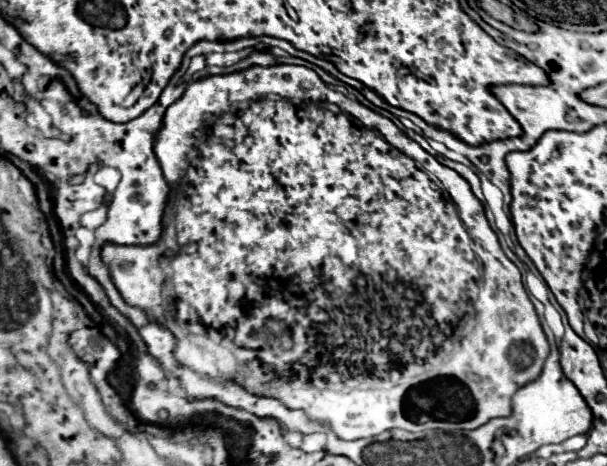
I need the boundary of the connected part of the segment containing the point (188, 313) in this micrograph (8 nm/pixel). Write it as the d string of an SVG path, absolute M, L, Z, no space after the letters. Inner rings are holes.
M274 64L274 66L268 66L268 68L260 68L260 66L256 66L256 68L248 68L248 70L244 70L244 72L232 72L232 74L224 74L224 76L208 76L208 78L204 78L204 80L196 80L194 84L190 84L188 88L186 88L186 92L184 92L184 96L178 100L178 102L174 102L168 110L166 110L166 116L164 116L164 126L162 126L162 130L160 130L160 134L156 136L156 156L158 156L158 160L160 160L160 164L162 164L162 170L164 170L164 176L166 176L166 180L170 182L170 186L172 188L178 188L176 184L184 184L184 188L180 188L182 190L182 196L180 196L180 200L178 200L178 216L176 216L176 232L178 232L178 244L180 244L180 252L176 252L174 254L174 258L172 258L172 250L164 244L164 242L158 242L158 244L154 244L154 246L114 246L114 244L106 244L104 248L102 248L102 260L106 262L106 266L112 270L110 274L112 274L112 280L114 280L114 284L116 284L116 288L120 290L120 294L122 294L122 298L128 302L128 304L132 304L132 306L138 306L138 308L144 308L150 316L154 316L154 318L158 318L158 322L160 324L164 324L166 328L170 328L176 336L178 336L178 348L176 348L176 358L180 360L180 364L184 364L184 366L188 366L188 368L192 368L192 370L196 370L198 374L202 374L202 376L206 376L206 378L210 378L210 380L230 380L230 378L234 378L238 384L244 384L244 388L248 388L248 392L252 392L252 394L260 394L260 396L274 396L274 398L278 398L278 400L284 400L284 404L288 406L288 408L302 408L310 418L314 418L314 420L320 420L320 422L326 422L326 424L330 424L330 428L334 430L334 434L336 436L340 436L342 440L356 440L356 438L370 438L370 436L376 436L376 434L382 434L384 430L390 430L390 428L404 428L404 430L412 430L412 432L426 432L426 430L442 430L442 432L458 432L458 430L472 430L472 428L478 428L478 426L482 426L484 422L488 422L490 418L496 418L496 416L508 416L510 414L510 398L512 398L512 394L520 388L520 386L524 386L528 380L536 380L536 376L540 376L540 368L542 368L542 364L544 364L544 360L546 360L546 356L548 356L548 352L550 352L550 346L548 346L548 340L546 340L546 336L544 336L544 332L542 332L542 326L540 326L540 322L538 322L538 316L536 316L536 310L534 310L534 306L532 306L532 302L528 300L528 294L526 294L526 290L524 290L524 286L522 286L522 280L520 280L520 270L506 258L506 254L502 252L502 248L500 248L500 244L498 244L498 238L496 238L496 234L492 232L492 228L488 226L488 220L486 220L486 216L484 216L484 206L480 204L480 200L472 194L472 190L470 190L470 186L468 186L468 182L464 180L464 178L460 178L454 170L450 170L450 168L446 168L446 166L442 166L434 156L430 156L428 152L424 152L414 140L410 140L410 138L406 138L402 131L399 128L396 128L388 118L384 118L384 116L380 116L380 114L376 114L376 112L372 112L372 110L368 110L368 108L364 108L362 104L358 104L358 101L346 98L344 94L330 88L330 86L326 86L320 78L318 78L318 74L314 72L314 70L310 70L310 68L306 68L306 66L288 66L288 64ZM308 100L316 100L316 102L328 102L328 104L336 104L338 108L341 109L342 112L340 114L334 114L334 112L330 112L328 110L328 106L324 106L324 104L316 104L316 102L308 102L308 104L292 104L292 102L308 102ZM184 148L192 148L192 152L188 152L188 160L184 160ZM426 172L432 172L440 182L442 182L442 186L444 186L444 190L450 194L450 198L440 190L440 186L436 186L432 180L430 180L430 176L426 174ZM470 238L482 248L482 250L474 250L472 252L472 248L470 248ZM162 258L166 258L164 261L164 273L167 276L167 283L166 289L172 291L168 302L172 305L172 308L167 310L165 314L162 316L162 310L164 310L164 306L162 306L162 286L164 286L164 280L162 280L162 270L160 270L160 266L158 266L158 262L162 260ZM122 262L128 262L130 264L130 268L126 268L126 270L122 270L120 268L120 264ZM480 262L482 262L482 268L484 268L484 288L482 288L482 294L480 294L480 298L478 298L478 302L474 304L474 310L476 310L476 314L472 314L472 316L466 316L466 322L464 322L464 334L462 334L462 338L460 338L460 346L458 346L458 350L454 350L452 352L452 356L448 356L448 348L444 346L444 342L450 338L450 334L454 332L454 328L458 326L458 320L470 310L470 296L474 294L476 296L476 292L478 292L478 286L476 286L476 280L480 278ZM276 272L276 276L280 276L280 280L292 280L292 284L276 284L276 288L272 288L272 296L260 296L260 292L256 292L256 284L252 284L252 282L257 283L259 286L265 285L269 280L270 276ZM386 322L412 322L412 334L408 336L408 338L404 338L404 334L380 334L378 338L380 338L380 344L366 344L368 348L350 348L350 360L356 360L356 364L360 364L360 368L352 368L352 372L360 372L362 376L364 376L364 370L370 370L372 372L372 368L376 366L376 358L374 356L368 356L368 354L390 354L390 372L388 378L377 378L377 377L366 377L365 379L358 379L356 377L349 377L344 379L335 380L332 382L332 378L340 378L340 374L346 374L346 372L340 372L340 368L342 366L346 366L346 362L340 362L338 364L338 360L342 358L342 356L336 356L336 352L332 352L332 348L324 348L324 344L320 344L320 360L314 360L314 356L318 356L318 338L322 338L322 336L368 336L370 338L370 326L386 326ZM297 376L320 376L320 379L313 379L309 378L307 380L301 380Z

